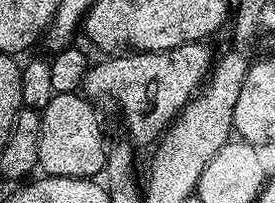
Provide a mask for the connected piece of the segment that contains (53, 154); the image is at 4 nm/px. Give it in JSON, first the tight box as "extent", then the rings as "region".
{"extent":[38,93,106,179],"region":[[[62,93],[53,95],[50,105],[40,112],[42,121],[42,137],[38,137],[39,170],[45,176],[57,175],[71,179],[91,179],[105,170],[106,146],[104,147],[104,131],[100,128],[100,115],[95,111],[93,100],[80,93]]]}

